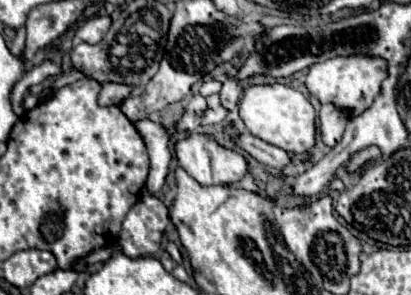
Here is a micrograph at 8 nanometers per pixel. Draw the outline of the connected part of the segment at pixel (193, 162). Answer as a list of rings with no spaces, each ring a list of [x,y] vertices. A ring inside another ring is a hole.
[[[190,133],[184,139],[176,141],[174,145],[176,149],[176,157],[178,163],[186,169],[186,173],[190,177],[194,177],[200,185],[232,185],[238,183],[248,171],[250,165],[246,161],[246,157],[234,149],[222,147],[214,141],[212,135],[204,135],[204,133]]]

